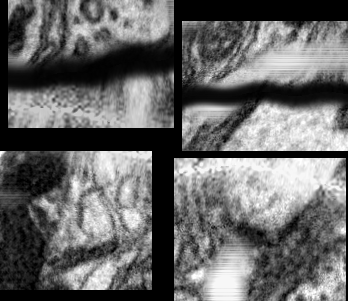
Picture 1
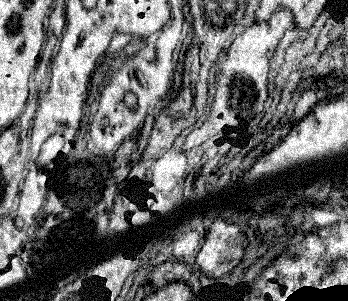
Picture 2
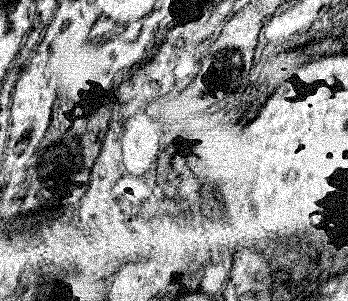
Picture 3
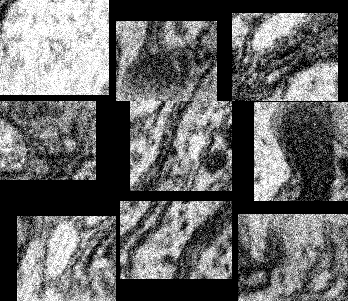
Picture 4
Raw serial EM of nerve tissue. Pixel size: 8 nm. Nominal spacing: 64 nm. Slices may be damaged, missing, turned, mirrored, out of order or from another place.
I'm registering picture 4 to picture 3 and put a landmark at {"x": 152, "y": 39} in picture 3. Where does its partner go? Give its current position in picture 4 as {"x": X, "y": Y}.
{"x": 167, "y": 132}

